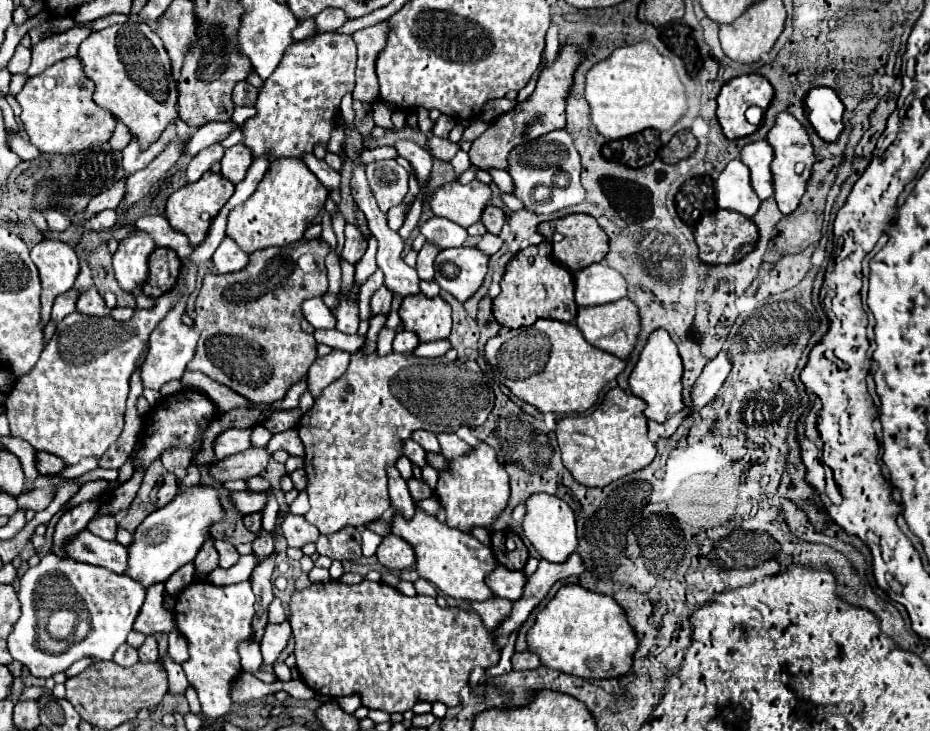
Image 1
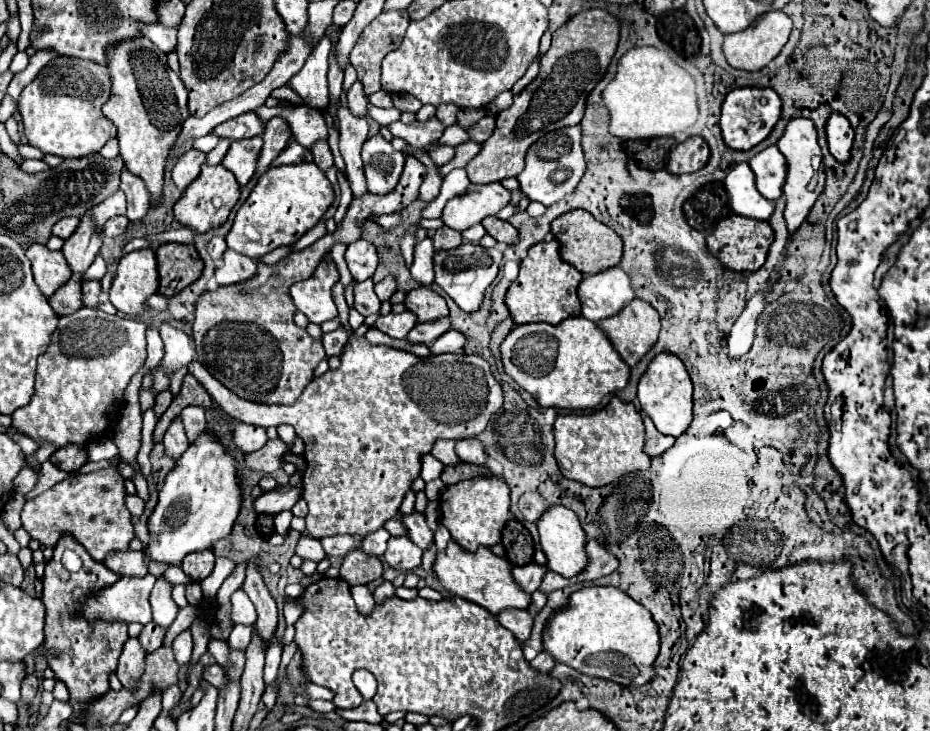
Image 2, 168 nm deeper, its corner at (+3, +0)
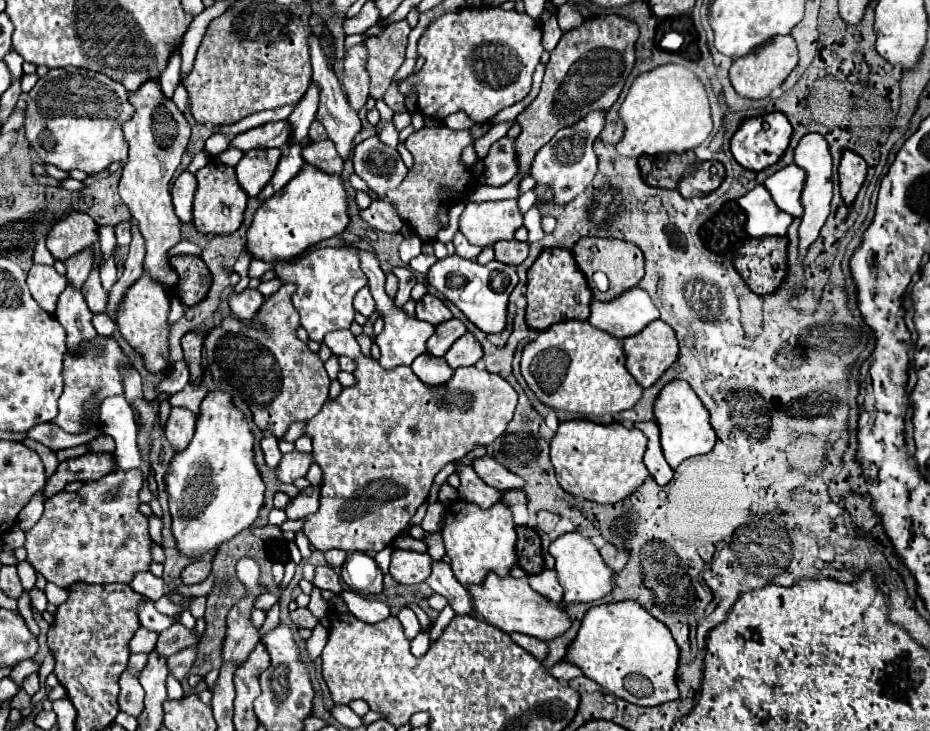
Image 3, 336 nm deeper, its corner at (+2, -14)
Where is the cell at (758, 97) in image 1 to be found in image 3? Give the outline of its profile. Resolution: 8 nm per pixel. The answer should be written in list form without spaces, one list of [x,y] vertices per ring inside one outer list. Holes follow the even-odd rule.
[[[772,112],[772,114],[760,116],[760,118],[744,120],[730,142],[730,150],[740,166],[754,170],[754,172],[762,172],[764,168],[776,164],[782,158],[782,154],[786,152],[786,148],[790,144],[790,136],[792,136],[792,126],[788,122],[788,118],[780,112]]]

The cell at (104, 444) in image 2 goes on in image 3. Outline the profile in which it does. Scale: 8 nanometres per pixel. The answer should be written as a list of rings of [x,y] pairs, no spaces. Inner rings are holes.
[[[124,394],[108,396],[100,404],[100,424],[108,436],[116,440],[116,462],[118,468],[138,468],[144,476],[144,482],[150,476],[150,464],[142,460],[138,444],[136,444],[136,424],[130,404]]]

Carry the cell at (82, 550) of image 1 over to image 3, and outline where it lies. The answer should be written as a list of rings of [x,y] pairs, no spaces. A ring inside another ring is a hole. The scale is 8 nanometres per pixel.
[[[140,572],[140,574],[136,574],[134,580],[130,582],[130,586],[138,594],[142,594],[142,596],[146,596],[150,600],[158,600],[158,598],[164,596],[164,580],[156,578],[152,572]]]

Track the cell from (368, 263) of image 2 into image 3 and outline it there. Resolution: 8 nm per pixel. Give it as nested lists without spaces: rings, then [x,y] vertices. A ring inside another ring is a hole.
[[[364,286],[364,288],[356,294],[356,298],[354,298],[354,308],[356,308],[362,316],[366,316],[366,318],[370,318],[370,316],[374,314],[376,306],[374,306],[374,298],[372,298],[368,286]]]

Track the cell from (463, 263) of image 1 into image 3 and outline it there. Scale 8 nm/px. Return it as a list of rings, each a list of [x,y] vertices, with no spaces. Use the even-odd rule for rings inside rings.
[[[448,256],[444,260],[438,260],[430,270],[428,270],[428,284],[454,302],[464,316],[476,324],[482,332],[502,332],[506,328],[506,314],[508,314],[508,300],[510,292],[518,284],[516,268],[502,264],[498,260],[492,260],[490,264],[482,266],[474,260],[466,260],[460,256]]]

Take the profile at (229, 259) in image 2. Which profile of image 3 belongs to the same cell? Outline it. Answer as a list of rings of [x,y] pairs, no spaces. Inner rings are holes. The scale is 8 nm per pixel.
[[[248,288],[242,294],[230,296],[232,314],[250,328],[254,328],[254,324],[258,324],[258,320],[252,320],[252,318],[258,314],[262,302],[264,302],[264,296],[258,290],[248,290]]]

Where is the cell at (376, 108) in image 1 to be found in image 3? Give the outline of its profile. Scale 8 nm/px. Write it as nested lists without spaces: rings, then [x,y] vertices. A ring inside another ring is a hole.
[[[446,126],[416,130],[406,140],[406,148],[414,156],[414,168],[418,168],[418,174],[408,174],[402,184],[394,192],[388,192],[384,198],[394,204],[398,216],[402,216],[402,222],[410,224],[422,242],[436,240],[436,234],[442,228],[438,214],[448,210],[450,204],[466,198],[476,186],[474,172],[462,164],[462,150],[468,144],[472,144],[468,130],[450,130]]]

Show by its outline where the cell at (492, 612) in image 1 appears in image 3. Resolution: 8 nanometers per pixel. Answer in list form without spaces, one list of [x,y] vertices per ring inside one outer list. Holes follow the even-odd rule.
[[[510,634],[510,638],[522,646],[526,652],[530,652],[532,656],[536,656],[538,660],[544,660],[548,656],[548,644],[538,640],[538,638],[532,638],[532,636],[526,636],[526,634]]]

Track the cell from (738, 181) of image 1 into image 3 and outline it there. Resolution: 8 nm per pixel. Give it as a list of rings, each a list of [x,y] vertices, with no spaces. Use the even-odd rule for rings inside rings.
[[[762,184],[740,196],[738,204],[746,214],[746,232],[748,228],[766,228],[766,236],[786,236],[794,220],[774,204],[770,192]]]

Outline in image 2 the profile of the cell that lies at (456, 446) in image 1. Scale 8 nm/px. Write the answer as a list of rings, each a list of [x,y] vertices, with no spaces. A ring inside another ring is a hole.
[[[465,438],[461,442],[455,442],[455,452],[461,458],[461,462],[469,462],[469,464],[485,464],[485,450],[483,444],[477,438]]]

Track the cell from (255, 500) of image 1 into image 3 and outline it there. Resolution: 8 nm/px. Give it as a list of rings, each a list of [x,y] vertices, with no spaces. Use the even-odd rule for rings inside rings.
[[[318,486],[304,488],[294,500],[290,500],[290,504],[286,508],[288,518],[298,520],[298,518],[306,518],[306,516],[314,514],[318,510],[318,494],[320,494]]]

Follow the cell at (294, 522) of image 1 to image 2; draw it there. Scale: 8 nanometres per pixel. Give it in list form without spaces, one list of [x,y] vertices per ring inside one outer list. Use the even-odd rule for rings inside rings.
[[[301,534],[299,542],[297,542],[297,548],[295,548],[295,554],[299,554],[301,558],[309,558],[313,562],[319,562],[325,558],[325,552],[321,548],[321,542],[319,538],[313,538],[313,536],[305,536]]]

